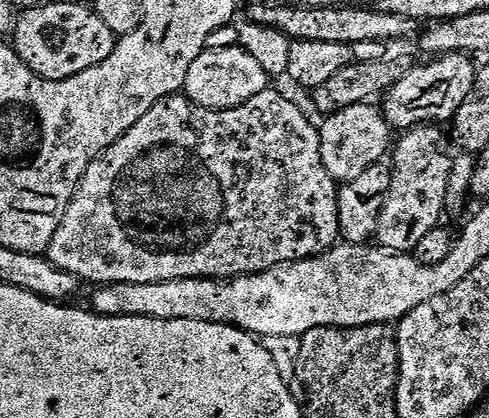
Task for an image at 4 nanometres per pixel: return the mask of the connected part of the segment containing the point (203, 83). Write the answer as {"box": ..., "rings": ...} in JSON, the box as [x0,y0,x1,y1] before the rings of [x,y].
{"box":[184,45,271,111],"rings":[[[238,45],[227,49],[207,49],[195,57],[195,65],[187,73],[184,94],[198,107],[208,107],[214,111],[225,111],[229,107],[242,107],[251,97],[270,90],[271,76],[259,61],[255,61],[250,51]]]}

